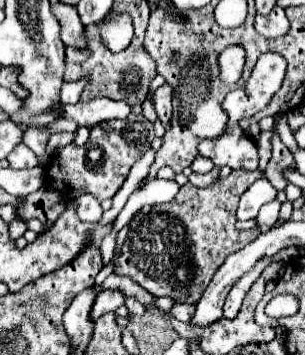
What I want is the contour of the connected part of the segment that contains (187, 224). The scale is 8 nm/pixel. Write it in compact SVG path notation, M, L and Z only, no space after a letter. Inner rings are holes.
M259 169L253 173L231 171L229 177L217 179L205 189L191 183L183 185L171 203L143 207L129 225L113 271L131 277L155 297L171 297L175 303L195 305L205 291L205 279L213 279L231 253L237 253L259 235L259 229L235 229L235 209L239 197L261 177L265 177L265 171Z

